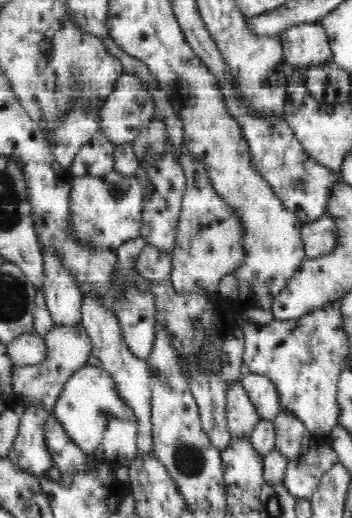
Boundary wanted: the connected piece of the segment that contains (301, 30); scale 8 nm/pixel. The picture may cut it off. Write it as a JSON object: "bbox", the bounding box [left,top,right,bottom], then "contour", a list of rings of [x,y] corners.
{"bbox":[278,23,333,68],"contour":[[[298,23],[278,33],[284,58],[296,68],[333,61],[328,34],[321,23]]]}

